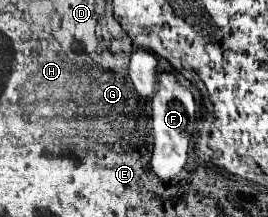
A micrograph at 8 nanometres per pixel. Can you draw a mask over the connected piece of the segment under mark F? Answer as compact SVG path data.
M159 73L157 79L157 91L151 97L153 107L153 155L151 155L151 167L155 175L161 181L175 179L185 165L189 163L189 141L195 131L197 121L197 103L193 99L193 93L179 83L179 79L173 73Z

